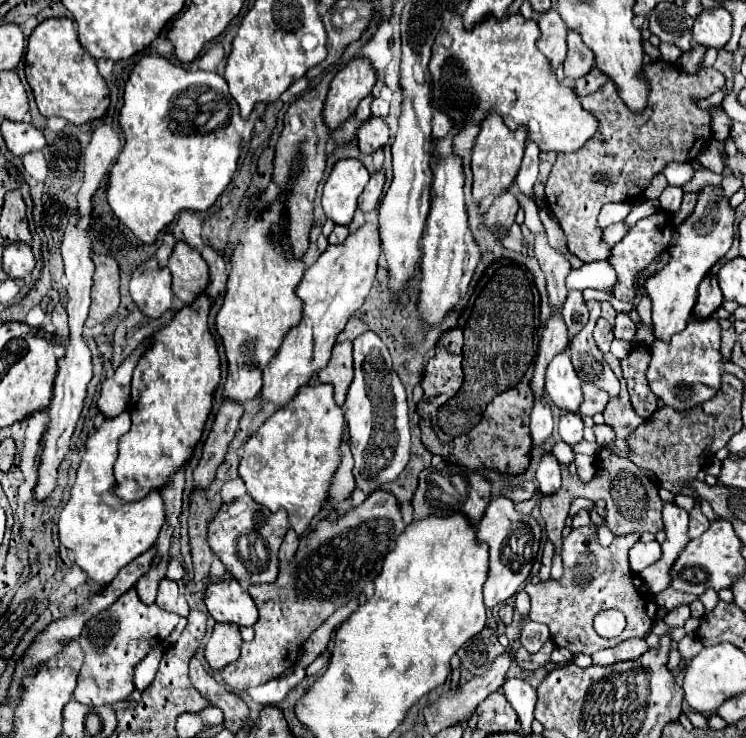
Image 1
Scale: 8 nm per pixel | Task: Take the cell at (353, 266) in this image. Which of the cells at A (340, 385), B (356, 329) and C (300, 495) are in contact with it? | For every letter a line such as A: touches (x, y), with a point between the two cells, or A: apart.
A: touches (328, 360)
B: touches (343, 327)
C: touches (293, 395)

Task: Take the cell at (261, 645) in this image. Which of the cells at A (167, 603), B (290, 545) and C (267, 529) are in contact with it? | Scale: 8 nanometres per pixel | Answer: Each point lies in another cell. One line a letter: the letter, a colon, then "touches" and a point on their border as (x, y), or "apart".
A: apart
B: touches (295, 553)
C: touches (268, 582)

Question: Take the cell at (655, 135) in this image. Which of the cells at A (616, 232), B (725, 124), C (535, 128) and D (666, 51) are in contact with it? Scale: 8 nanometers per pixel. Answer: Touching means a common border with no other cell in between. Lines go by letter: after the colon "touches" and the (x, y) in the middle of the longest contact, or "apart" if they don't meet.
A: touches (604, 241)
B: touches (711, 123)
C: touches (593, 133)
D: touches (667, 62)

